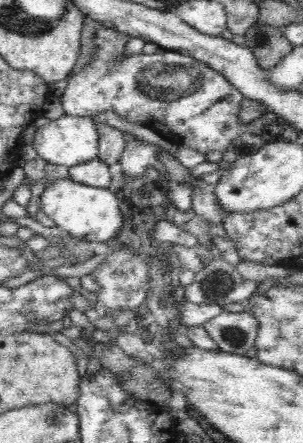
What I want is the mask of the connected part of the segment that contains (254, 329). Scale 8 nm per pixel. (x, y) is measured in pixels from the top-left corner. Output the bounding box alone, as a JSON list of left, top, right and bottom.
[202,310,259,356]

